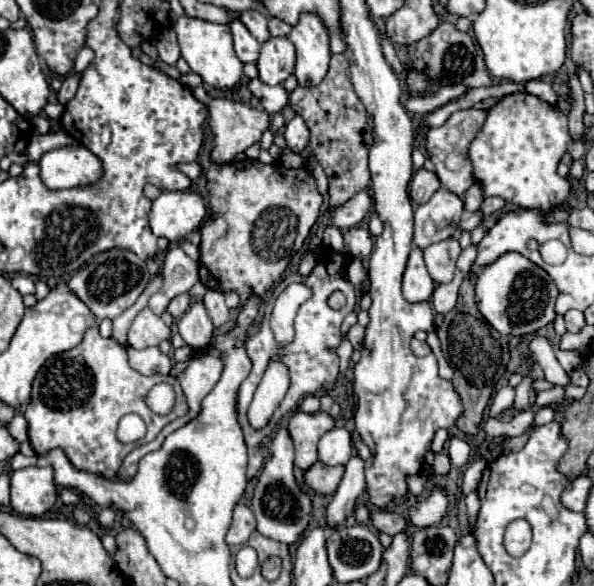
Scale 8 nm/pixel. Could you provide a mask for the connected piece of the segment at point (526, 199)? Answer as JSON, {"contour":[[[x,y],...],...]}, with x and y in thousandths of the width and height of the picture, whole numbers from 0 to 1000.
{"contour":[[[886,157],[855,160],[818,184],[818,205],[788,249],[795,300],[811,317],[815,334],[845,334],[852,345],[875,355],[912,355],[923,362],[923,375],[946,375],[946,369],[953,369],[949,348],[960,331],[960,314],[953,304],[936,297],[936,287],[960,242],[963,235],[956,225],[956,201],[936,181]]]}

